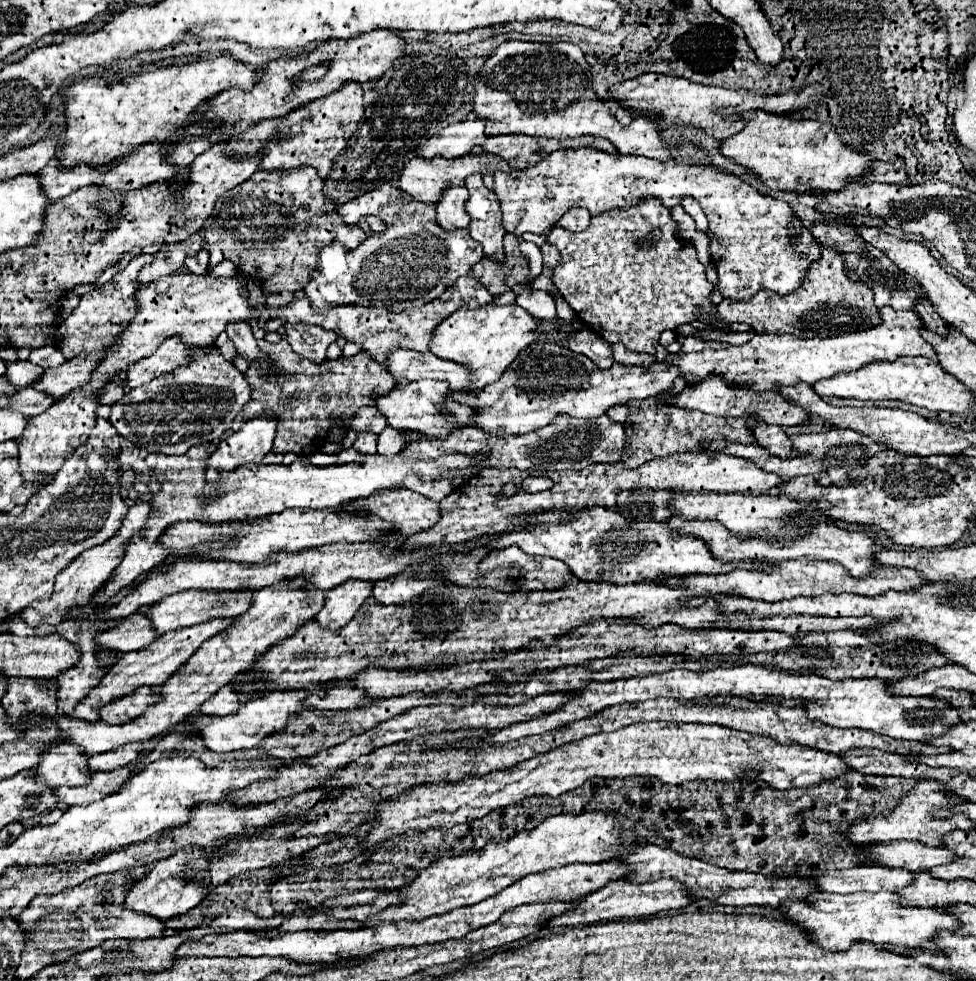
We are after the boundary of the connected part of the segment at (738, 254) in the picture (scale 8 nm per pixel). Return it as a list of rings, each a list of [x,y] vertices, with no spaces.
[[[568,148],[568,150],[552,152],[546,158],[542,158],[538,164],[528,166],[524,170],[520,168],[512,172],[498,170],[494,174],[494,192],[500,200],[502,226],[506,228],[506,232],[512,232],[516,236],[524,232],[544,234],[552,230],[556,222],[564,216],[564,212],[572,206],[584,206],[590,214],[602,214],[614,208],[636,206],[646,196],[658,198],[666,208],[680,206],[684,196],[692,196],[708,216],[708,230],[706,230],[706,236],[710,240],[708,252],[718,270],[718,290],[722,292],[724,298],[730,298],[730,300],[750,300],[762,288],[774,290],[780,296],[790,294],[792,290],[802,286],[806,272],[822,252],[822,246],[818,244],[818,240],[802,224],[802,220],[796,216],[796,212],[788,202],[764,196],[756,188],[740,180],[738,176],[718,172],[714,168],[678,166],[676,162],[658,162],[644,156],[622,156],[622,154],[612,156],[606,152],[598,152],[596,148]]]

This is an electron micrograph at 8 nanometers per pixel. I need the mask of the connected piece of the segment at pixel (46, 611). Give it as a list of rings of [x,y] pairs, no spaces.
[[[138,502],[138,504],[130,506],[128,512],[126,512],[126,516],[122,518],[120,530],[112,538],[108,538],[106,542],[102,542],[102,544],[98,544],[94,548],[84,550],[74,562],[70,562],[70,566],[66,570],[62,570],[62,574],[58,574],[56,586],[54,586],[54,594],[50,596],[50,600],[34,602],[34,606],[28,606],[26,610],[22,610],[20,618],[24,618],[28,622],[28,626],[32,626],[32,628],[36,628],[38,624],[44,624],[44,622],[56,626],[62,620],[62,616],[66,614],[66,610],[70,606],[78,606],[80,602],[86,602],[86,598],[90,598],[90,594],[94,590],[98,590],[98,586],[102,582],[106,582],[106,578],[110,578],[110,574],[114,572],[114,568],[122,562],[124,550],[126,550],[130,538],[136,532],[142,530],[142,526],[146,524],[150,512],[152,512],[152,504],[150,502]]]

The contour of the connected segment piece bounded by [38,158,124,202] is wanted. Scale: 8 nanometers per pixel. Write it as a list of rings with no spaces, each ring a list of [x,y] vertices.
[[[116,158],[110,164],[96,166],[96,168],[86,166],[86,164],[78,164],[74,168],[62,168],[62,166],[50,168],[50,166],[46,166],[38,172],[38,176],[40,176],[40,184],[46,192],[46,198],[50,198],[54,202],[54,200],[60,200],[66,194],[78,190],[78,188],[102,184],[104,174],[108,170],[112,170],[114,166],[118,166],[122,160],[124,158]]]

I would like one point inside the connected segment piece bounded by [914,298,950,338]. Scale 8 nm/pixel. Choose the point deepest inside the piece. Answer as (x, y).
(932, 321)

